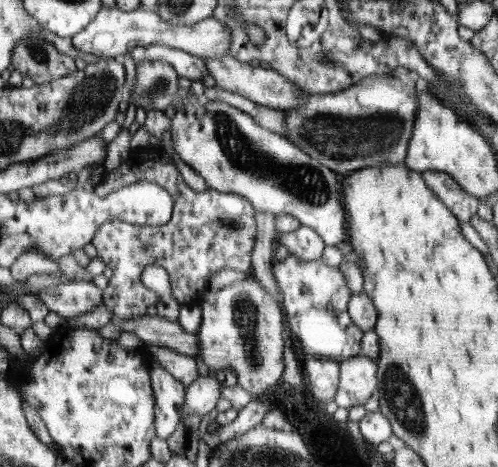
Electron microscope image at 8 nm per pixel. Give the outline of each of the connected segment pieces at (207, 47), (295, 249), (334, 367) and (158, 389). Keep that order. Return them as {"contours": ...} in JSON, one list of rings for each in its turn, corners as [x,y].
{"contours":[[[[103,5],[93,22],[84,31],[77,32],[71,40],[74,48],[78,48],[80,52],[96,54],[102,59],[119,58],[130,52],[132,48],[161,44],[193,53],[202,59],[220,60],[226,54],[231,54],[230,46],[235,35],[225,22],[218,21],[214,17],[200,20],[196,24],[176,27],[176,24],[164,22],[156,11],[150,9],[141,7],[126,12],[117,6],[108,8]]],[[[301,225],[292,232],[280,234],[277,243],[284,244],[289,254],[297,255],[303,261],[320,259],[325,249],[322,238],[312,228],[305,225]]],[[[309,356],[304,362],[308,390],[320,404],[334,402],[340,384],[339,364],[326,357]]],[[[149,357],[153,381],[154,396],[156,396],[156,430],[157,436],[167,440],[181,421],[182,406],[185,404],[187,388],[163,370],[154,359]]]]}

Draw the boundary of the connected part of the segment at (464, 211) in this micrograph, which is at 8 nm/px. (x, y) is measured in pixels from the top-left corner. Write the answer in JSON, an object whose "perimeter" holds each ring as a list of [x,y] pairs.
{"perimeter":[[[425,171],[422,178],[426,186],[438,196],[438,200],[446,204],[449,212],[452,212],[460,223],[470,223],[472,216],[477,214],[478,199],[470,196],[450,174]]]}

